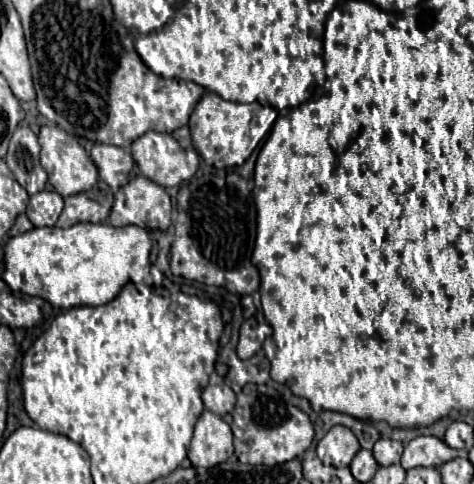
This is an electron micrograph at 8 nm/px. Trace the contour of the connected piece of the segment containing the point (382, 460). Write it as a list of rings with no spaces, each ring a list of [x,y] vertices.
[[[380,438],[374,444],[372,454],[374,454],[374,458],[376,458],[376,462],[380,466],[390,466],[390,464],[398,464],[400,462],[402,450],[404,450],[402,442],[396,442],[392,438]]]

